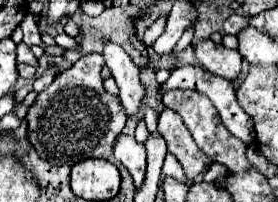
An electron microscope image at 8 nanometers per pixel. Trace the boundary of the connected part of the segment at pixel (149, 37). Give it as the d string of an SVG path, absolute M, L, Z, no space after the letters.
M160 16L152 26L148 26L142 34L142 40L146 46L152 46L156 42L156 38L164 32L164 24L166 24L166 16Z

